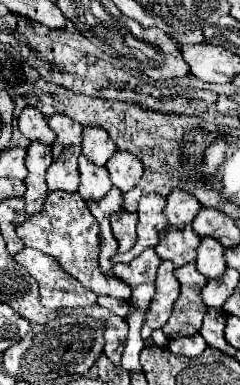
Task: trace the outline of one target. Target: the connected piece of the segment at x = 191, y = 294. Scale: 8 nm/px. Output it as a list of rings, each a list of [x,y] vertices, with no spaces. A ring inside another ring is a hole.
[[[195,262],[175,268],[175,276],[181,282],[181,294],[173,306],[171,318],[163,326],[163,332],[169,340],[199,332],[203,314],[207,310],[207,306],[201,300],[201,288],[205,286],[207,278],[197,272]]]

